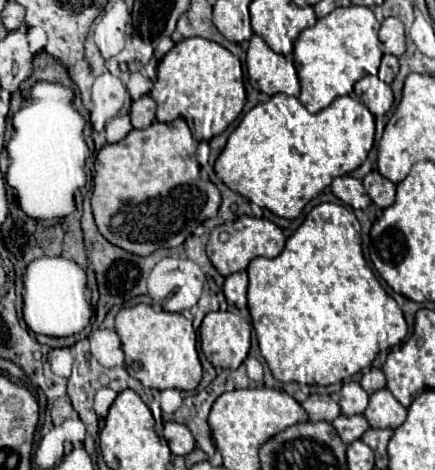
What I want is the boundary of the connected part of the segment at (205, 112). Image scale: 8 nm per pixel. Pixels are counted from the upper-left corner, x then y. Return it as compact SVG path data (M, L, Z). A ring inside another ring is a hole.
M205 38L177 42L157 68L157 82L149 96L157 102L157 120L173 122L183 118L195 140L211 140L221 134L245 106L241 62L227 48Z

